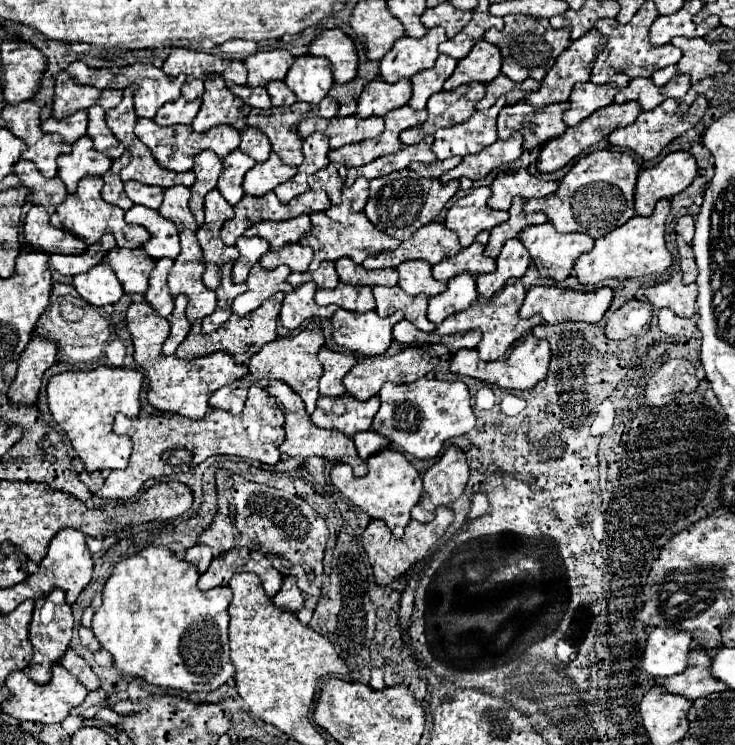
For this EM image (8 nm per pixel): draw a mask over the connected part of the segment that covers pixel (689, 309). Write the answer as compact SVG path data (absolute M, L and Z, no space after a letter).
M681 271L672 275L667 282L647 288L645 296L653 308L671 308L677 316L683 318L691 318L697 312L697 286L683 284Z

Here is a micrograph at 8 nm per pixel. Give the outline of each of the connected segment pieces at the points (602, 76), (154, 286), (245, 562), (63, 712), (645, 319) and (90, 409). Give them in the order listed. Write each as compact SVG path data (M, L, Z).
M643 2L639 12L625 26L621 26L617 20L611 20L611 18L601 18L597 22L595 28L601 34L605 34L609 38L609 42L607 42L605 50L597 56L597 62L595 62L595 68L593 68L593 74L591 74L593 84L607 84L609 78L613 74L619 74L619 72L627 74L629 78L651 78L655 70L677 64L681 60L683 52L677 46L671 46L671 44L653 46L649 42L649 28L651 28L651 24L655 22L657 16L659 16L659 12L657 12L655 4L653 2Z
M161 258L157 260L151 276L149 276L149 288L145 292L145 300L155 308L159 316L171 316L173 312L173 296L167 286L167 274L173 266L173 260Z
M237 546L217 558L213 558L209 570L201 574L199 588L209 590L217 586L227 586L229 578L237 572L253 572L263 580L263 588L269 598L273 598L283 584L283 576L269 564L269 558L265 558L257 550L249 550L243 546Z
M61 664L53 666L53 680L45 686L35 684L31 678L27 678L25 672L13 672L5 686L11 690L11 698L7 698L1 704L3 712L11 714L17 720L29 720L29 722L41 722L41 724L61 722L69 714L69 710L79 706L87 696L87 688L73 674L69 674Z
M629 300L617 312L607 318L605 336L611 340L625 340L625 338L639 338L649 330L651 324L651 306L647 302Z
M99 366L87 372L63 372L49 380L47 398L51 414L69 436L87 472L117 470L129 464L133 442L129 436L119 436L113 432L113 420L119 412L129 418L135 418L139 414L141 388L143 374L139 370L111 366Z

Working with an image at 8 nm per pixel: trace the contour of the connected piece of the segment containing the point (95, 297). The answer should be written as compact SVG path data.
M105 262L93 266L85 274L77 274L73 278L73 286L77 288L79 296L93 306L115 304L123 296L123 288L115 272Z

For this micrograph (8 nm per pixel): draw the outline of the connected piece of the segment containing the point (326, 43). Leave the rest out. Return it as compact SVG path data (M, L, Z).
M339 28L321 32L315 38L315 42L311 44L309 54L313 54L313 56L325 56L331 62L333 78L339 84L351 82L357 76L359 58L357 58L357 52L355 52L355 44Z

